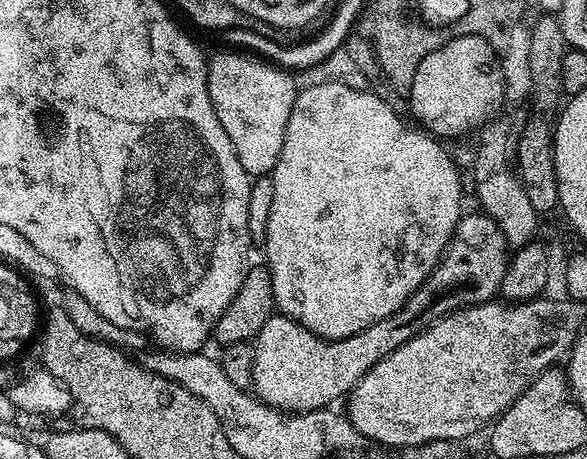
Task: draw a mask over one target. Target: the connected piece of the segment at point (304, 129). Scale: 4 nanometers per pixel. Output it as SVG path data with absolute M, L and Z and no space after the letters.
M343 81L316 83L305 91L303 88L294 101L294 109L286 125L286 141L282 145L278 165L271 173L274 205L270 208L270 221L266 225L266 237L262 250L268 258L266 266L272 275L276 298L275 310L298 321L319 339L338 340L350 337L354 333L362 333L362 329L370 329L370 325L402 309L404 302L428 280L434 268L440 265L440 258L448 248L448 242L452 240L452 235L461 221L460 176L462 175L457 168L457 163L439 138L415 126L407 127L404 121L402 116L394 113L390 105L378 98L372 89L359 91Z

